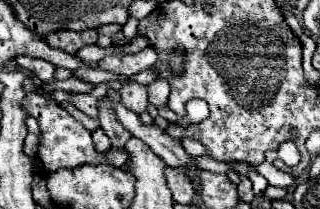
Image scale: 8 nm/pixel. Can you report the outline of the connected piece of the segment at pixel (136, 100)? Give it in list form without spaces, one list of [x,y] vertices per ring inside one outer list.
[[[126,84],[120,90],[120,96],[122,96],[124,108],[128,108],[132,112],[138,112],[138,114],[146,112],[146,106],[148,106],[146,86],[142,86],[142,84]]]

